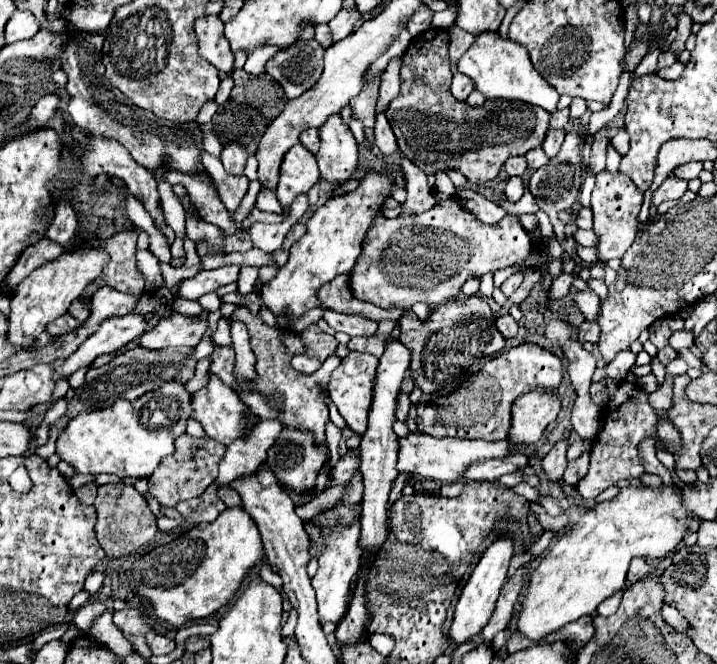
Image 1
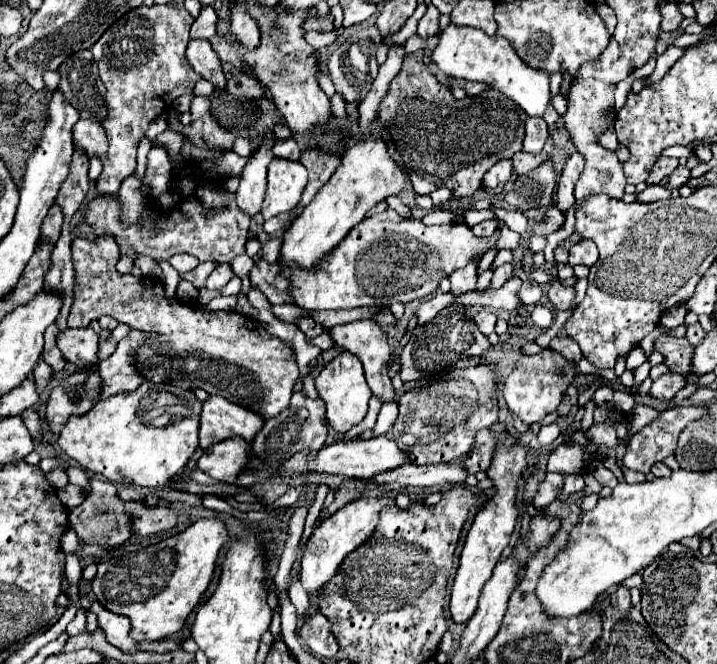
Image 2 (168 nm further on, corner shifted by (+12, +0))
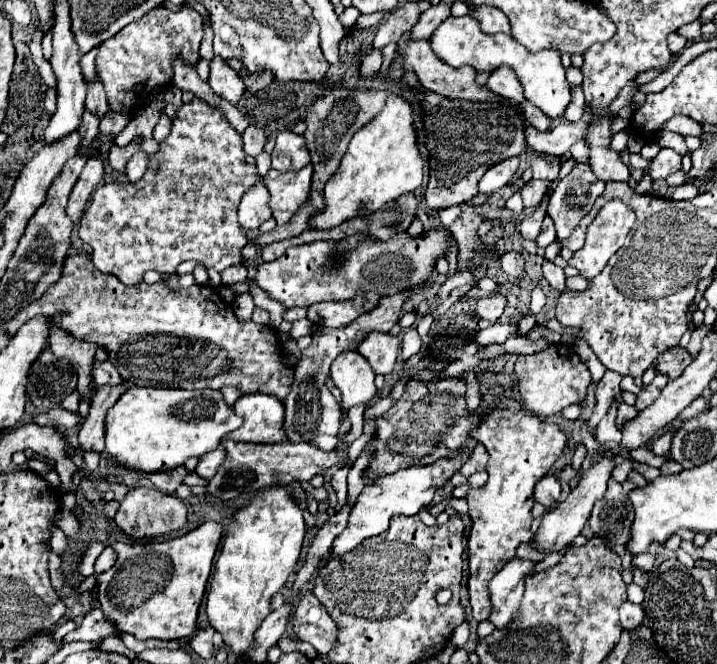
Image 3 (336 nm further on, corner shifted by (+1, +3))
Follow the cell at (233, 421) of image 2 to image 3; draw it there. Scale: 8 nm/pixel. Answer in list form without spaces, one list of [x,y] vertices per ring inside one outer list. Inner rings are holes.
[[[245,394],[233,406],[239,416],[245,418],[243,432],[231,432],[223,440],[235,442],[285,442],[283,418],[285,408],[279,398],[269,394]]]

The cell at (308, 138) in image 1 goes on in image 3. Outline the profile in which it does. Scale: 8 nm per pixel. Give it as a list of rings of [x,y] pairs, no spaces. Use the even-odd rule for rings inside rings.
[[[289,130],[279,132],[273,150],[273,168],[287,172],[287,170],[301,170],[307,164],[309,164],[309,154],[305,138]]]

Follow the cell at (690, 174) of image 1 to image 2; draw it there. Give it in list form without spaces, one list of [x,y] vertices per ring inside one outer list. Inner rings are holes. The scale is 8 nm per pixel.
[[[662,157],[662,159],[654,165],[654,169],[650,171],[646,183],[648,183],[648,185],[660,183],[660,181],[662,181],[664,177],[668,177],[676,167],[678,167],[678,159],[674,159],[674,157]]]

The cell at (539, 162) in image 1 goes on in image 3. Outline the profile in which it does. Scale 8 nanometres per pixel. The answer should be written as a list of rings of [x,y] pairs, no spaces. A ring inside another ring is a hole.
[[[535,156],[531,160],[531,166],[533,166],[533,178],[539,180],[555,180],[559,174],[559,164],[545,156]]]

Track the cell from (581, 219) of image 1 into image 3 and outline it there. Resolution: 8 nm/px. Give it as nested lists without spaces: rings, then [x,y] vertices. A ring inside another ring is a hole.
[[[545,216],[545,220],[543,220],[543,228],[541,228],[541,234],[537,236],[537,246],[547,248],[547,246],[549,246],[551,242],[555,242],[555,240],[557,240],[557,236],[555,236],[555,226],[553,226],[551,218]]]

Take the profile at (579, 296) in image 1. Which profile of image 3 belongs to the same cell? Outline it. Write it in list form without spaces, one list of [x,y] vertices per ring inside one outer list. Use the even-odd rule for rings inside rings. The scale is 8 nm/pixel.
[[[545,260],[543,266],[541,266],[541,270],[543,270],[543,278],[545,278],[555,290],[565,290],[565,274],[563,274],[563,268],[559,268],[559,266],[555,266],[553,262]]]

